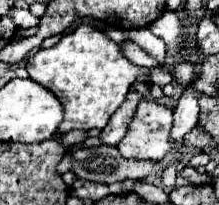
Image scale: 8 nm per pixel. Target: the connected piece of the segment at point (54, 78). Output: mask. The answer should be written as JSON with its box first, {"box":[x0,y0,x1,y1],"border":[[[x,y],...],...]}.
{"box":[26,25,172,133],"border":[[[80,25],[76,31],[64,35],[54,47],[36,51],[26,61],[30,79],[50,89],[64,105],[64,121],[58,131],[68,133],[72,129],[104,129],[112,113],[124,103],[130,87],[142,77],[148,83],[166,85],[172,75],[166,67],[138,67],[124,59],[116,41],[112,41],[104,31]]]}

